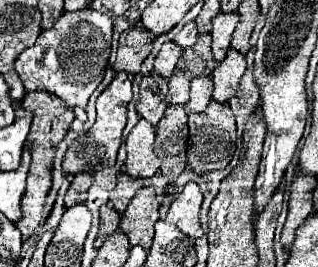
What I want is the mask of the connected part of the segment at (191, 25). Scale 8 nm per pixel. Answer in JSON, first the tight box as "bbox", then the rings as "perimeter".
{"bbox":[175,21,197,49],"perimeter":[[[189,21],[189,23],[185,23],[185,27],[177,33],[175,43],[185,49],[185,47],[191,47],[191,45],[195,43],[195,39],[197,39],[197,27],[195,27],[195,21]]]}

